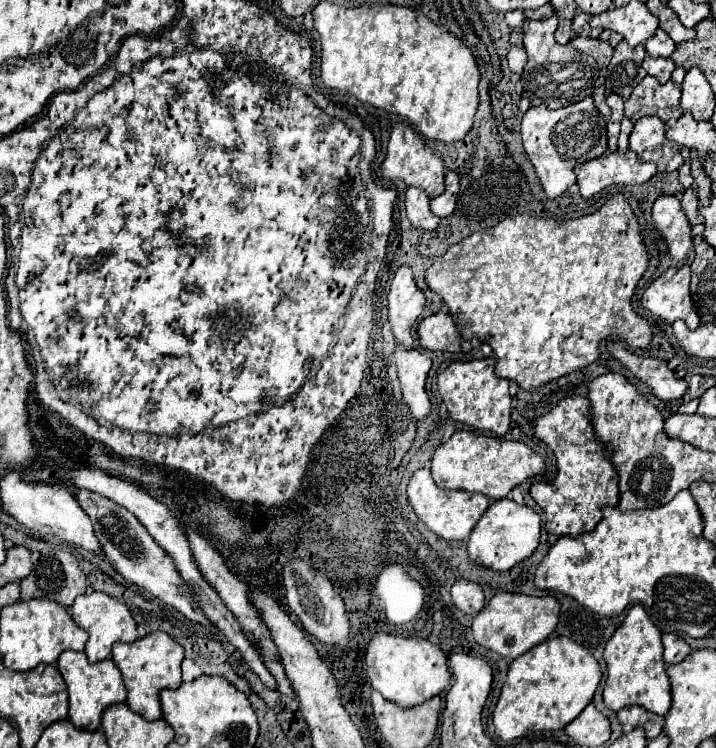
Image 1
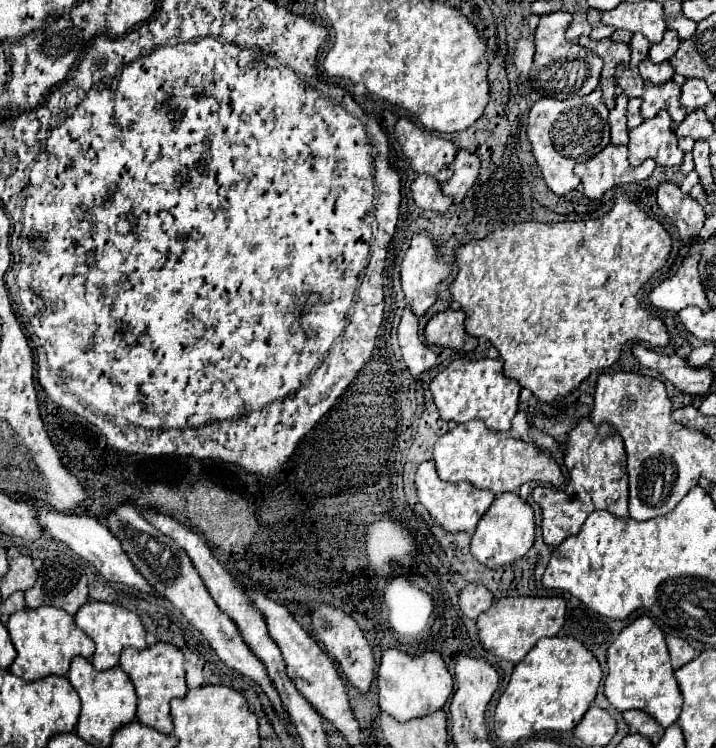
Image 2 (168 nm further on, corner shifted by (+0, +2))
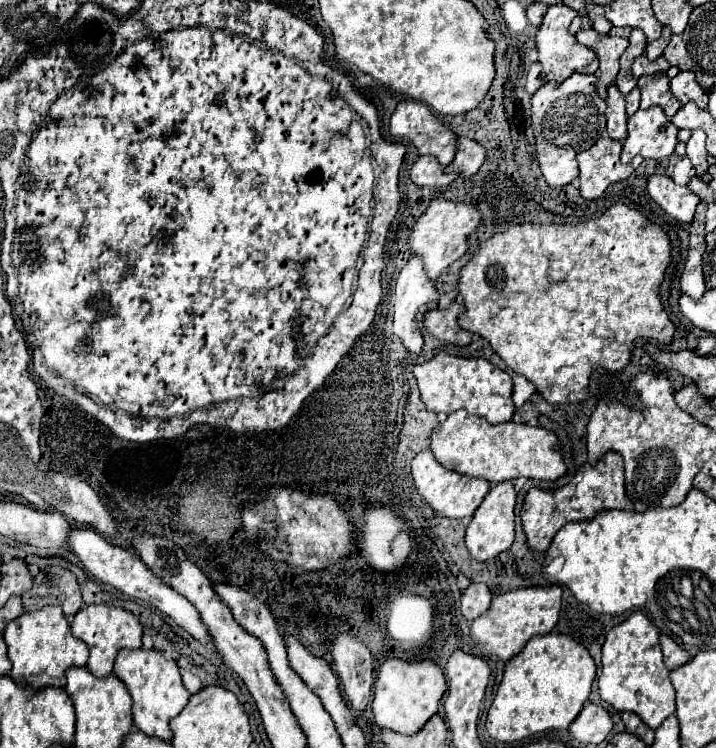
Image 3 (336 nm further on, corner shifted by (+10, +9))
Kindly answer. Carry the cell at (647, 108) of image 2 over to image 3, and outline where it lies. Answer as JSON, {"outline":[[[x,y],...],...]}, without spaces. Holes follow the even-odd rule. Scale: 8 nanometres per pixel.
{"outline":[[[666,73],[656,75],[644,75],[638,79],[638,87],[642,91],[642,109],[648,109],[652,105],[658,105],[664,109],[668,117],[674,117],[680,109],[680,101],[670,91],[670,79]]]}

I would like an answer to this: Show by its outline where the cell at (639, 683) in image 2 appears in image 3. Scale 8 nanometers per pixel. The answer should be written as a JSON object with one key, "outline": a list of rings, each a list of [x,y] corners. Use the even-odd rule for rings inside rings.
{"outline":[[[636,611],[630,619],[626,619],[622,625],[614,627],[606,635],[606,641],[604,641],[604,647],[602,647],[602,675],[598,679],[600,697],[606,703],[610,703],[618,711],[636,713],[650,729],[658,729],[660,723],[676,711],[676,695],[674,695],[674,687],[668,679],[670,671],[662,661],[662,651],[660,651],[658,637],[660,637],[660,631],[656,629],[656,625],[642,611]]]}

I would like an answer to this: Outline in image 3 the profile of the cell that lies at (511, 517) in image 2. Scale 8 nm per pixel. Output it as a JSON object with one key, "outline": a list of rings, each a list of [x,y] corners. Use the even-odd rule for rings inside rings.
{"outline":[[[512,481],[498,483],[484,497],[482,505],[476,509],[476,513],[472,517],[472,523],[466,529],[466,545],[468,545],[468,551],[478,561],[492,559],[498,553],[510,549],[510,545],[514,541],[514,507],[516,507],[516,491],[514,491]]]}

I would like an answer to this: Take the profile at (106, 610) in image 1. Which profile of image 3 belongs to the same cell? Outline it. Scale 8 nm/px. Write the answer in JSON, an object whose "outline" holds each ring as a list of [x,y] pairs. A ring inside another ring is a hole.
{"outline":[[[88,605],[80,609],[74,615],[72,621],[72,633],[74,637],[82,639],[90,647],[90,659],[88,669],[98,677],[108,677],[114,667],[114,659],[120,649],[138,649],[142,647],[142,625],[140,621],[120,607],[108,607],[108,605]]]}

